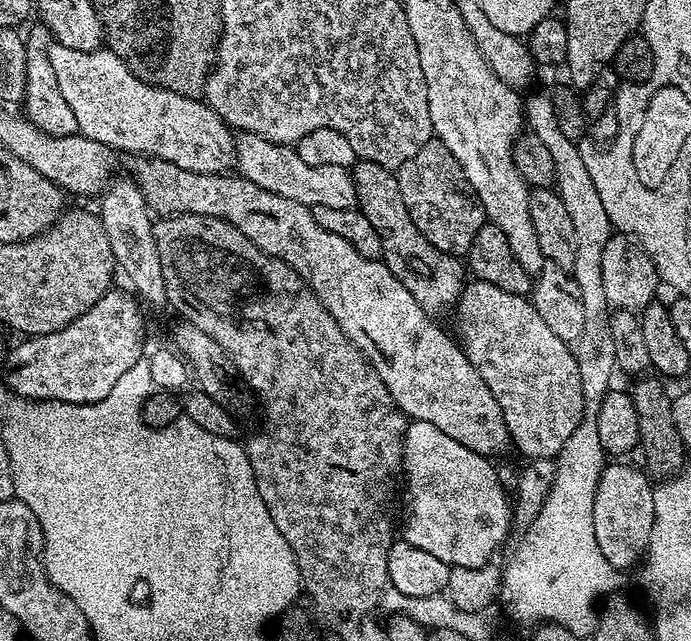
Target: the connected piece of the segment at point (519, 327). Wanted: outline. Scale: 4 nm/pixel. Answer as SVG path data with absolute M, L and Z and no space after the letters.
M473 279L465 283L464 295L460 297L458 313L464 323L462 347L468 355L468 362L482 374L482 382L490 386L494 398L504 415L511 443L528 460L547 460L554 458L566 446L566 438L578 430L584 417L584 387L582 374L578 374L575 351L569 341L558 338L546 322L534 310L528 296L506 294L490 282Z

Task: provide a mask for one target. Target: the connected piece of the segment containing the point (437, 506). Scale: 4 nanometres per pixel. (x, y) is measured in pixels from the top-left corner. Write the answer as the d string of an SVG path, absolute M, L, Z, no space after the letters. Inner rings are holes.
M423 425L415 432L415 427L409 426L404 432L407 441L404 449L404 466L402 469L403 479L412 480L408 484L408 525L402 532L402 539L410 542L410 546L418 546L418 550L426 550L426 554L434 554L442 562L446 562L452 568L480 568L483 564L493 559L496 547L508 536L508 528L513 527L513 505L510 496L499 484L498 474L493 461L486 456L480 456L474 450L454 442L454 438L444 437L438 426ZM436 439L442 441L452 452L431 452L424 448L424 440ZM420 471L432 472L436 481L424 480Z

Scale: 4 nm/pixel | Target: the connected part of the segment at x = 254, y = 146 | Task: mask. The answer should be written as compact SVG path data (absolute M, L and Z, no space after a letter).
M249 132L237 135L235 141L239 175L245 176L247 180L254 182L262 190L282 194L282 198L294 198L294 202L302 202L307 208L331 206L338 210L350 210L357 207L356 187L349 169L342 166L306 166L306 162L302 162L302 158L298 158L295 147L286 144L275 144L266 138L255 136Z

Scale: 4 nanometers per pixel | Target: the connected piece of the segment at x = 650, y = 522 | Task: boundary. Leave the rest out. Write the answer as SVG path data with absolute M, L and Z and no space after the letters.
M612 462L605 467L604 473L598 482L598 494L594 494L594 538L598 538L599 549L603 557L615 568L628 570L631 564L641 563L647 553L648 543L652 537L654 526L654 494L653 481L648 481L636 468L631 468L624 462Z

